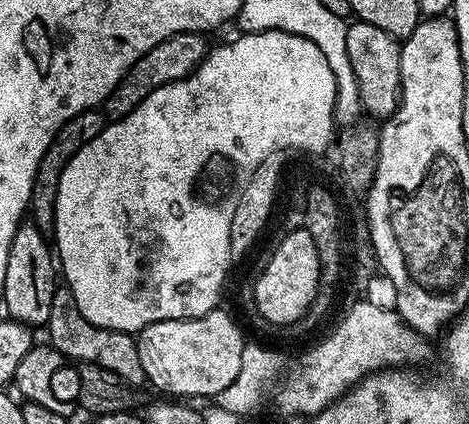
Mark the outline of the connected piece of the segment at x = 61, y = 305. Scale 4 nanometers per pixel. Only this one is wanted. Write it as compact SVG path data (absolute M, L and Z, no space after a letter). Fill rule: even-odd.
M59 289L51 305L51 317L47 324L49 331L48 342L66 360L77 359L78 364L94 363L111 373L115 373L121 380L130 385L144 384L143 361L139 361L139 349L136 338L128 331L112 331L106 327L96 327L79 313L75 305L75 297L67 289Z

